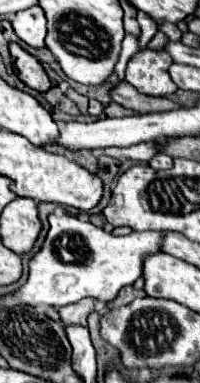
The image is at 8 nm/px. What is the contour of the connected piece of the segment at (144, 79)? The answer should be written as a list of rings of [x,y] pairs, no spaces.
[[[144,50],[130,58],[126,68],[126,82],[146,96],[170,96],[178,88],[168,76],[172,56],[168,52]]]

